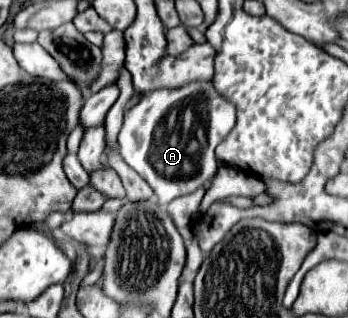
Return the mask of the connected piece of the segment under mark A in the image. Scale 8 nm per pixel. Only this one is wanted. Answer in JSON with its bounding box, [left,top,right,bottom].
[119,81,235,205]

